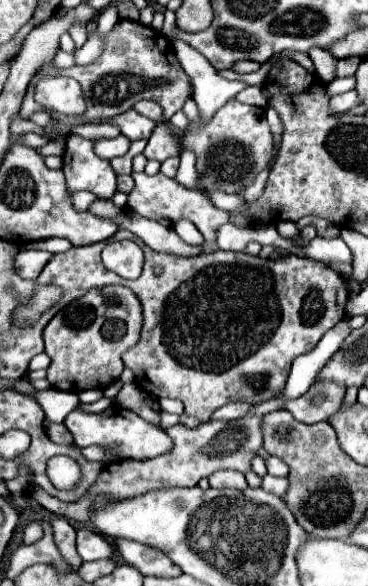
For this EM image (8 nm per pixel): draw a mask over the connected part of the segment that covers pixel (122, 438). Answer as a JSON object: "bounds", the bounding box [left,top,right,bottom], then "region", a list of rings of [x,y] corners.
{"bounds":[63,408,173,462],"region":[[[75,408],[63,422],[69,432],[75,438],[75,444],[79,448],[97,444],[107,448],[109,462],[113,460],[149,460],[155,456],[161,456],[173,448],[173,440],[167,436],[167,432],[151,422],[145,422],[141,416],[129,412],[129,410],[117,410],[115,414],[103,412],[103,414],[85,414],[79,408]]]}

